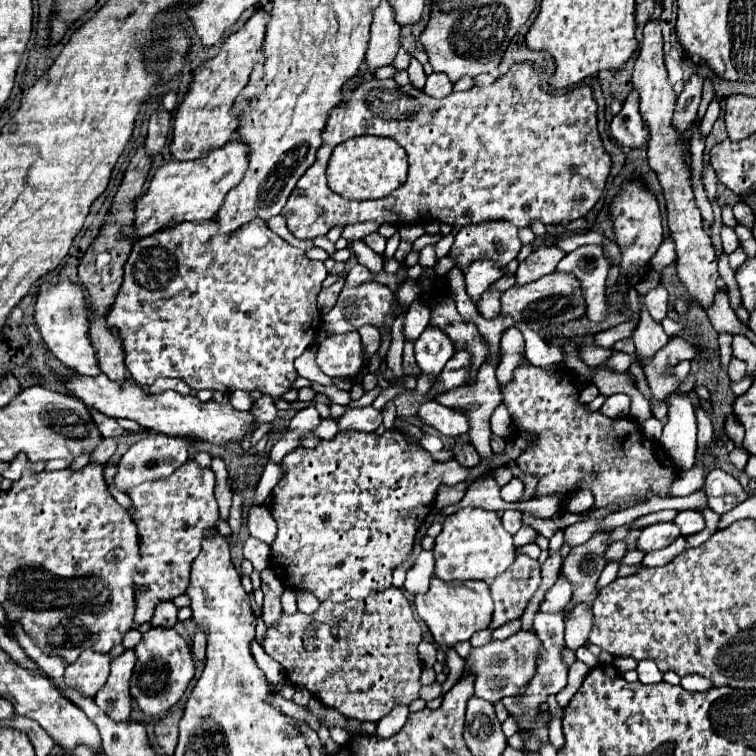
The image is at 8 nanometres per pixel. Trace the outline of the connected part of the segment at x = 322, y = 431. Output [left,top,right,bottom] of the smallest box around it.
[315,420,339,440]

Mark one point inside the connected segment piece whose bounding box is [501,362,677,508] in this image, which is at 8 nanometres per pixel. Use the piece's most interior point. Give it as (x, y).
(572, 443)

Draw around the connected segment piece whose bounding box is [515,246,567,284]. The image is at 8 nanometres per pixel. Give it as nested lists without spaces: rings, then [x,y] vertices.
[[[539,246],[537,250],[533,250],[529,254],[529,258],[525,258],[519,264],[519,270],[515,274],[517,284],[529,284],[533,280],[539,280],[541,276],[555,272],[559,260],[565,256],[567,256],[567,252],[563,252],[555,246]]]

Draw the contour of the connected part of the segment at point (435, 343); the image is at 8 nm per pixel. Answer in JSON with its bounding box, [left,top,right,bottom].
[415,326,455,396]

